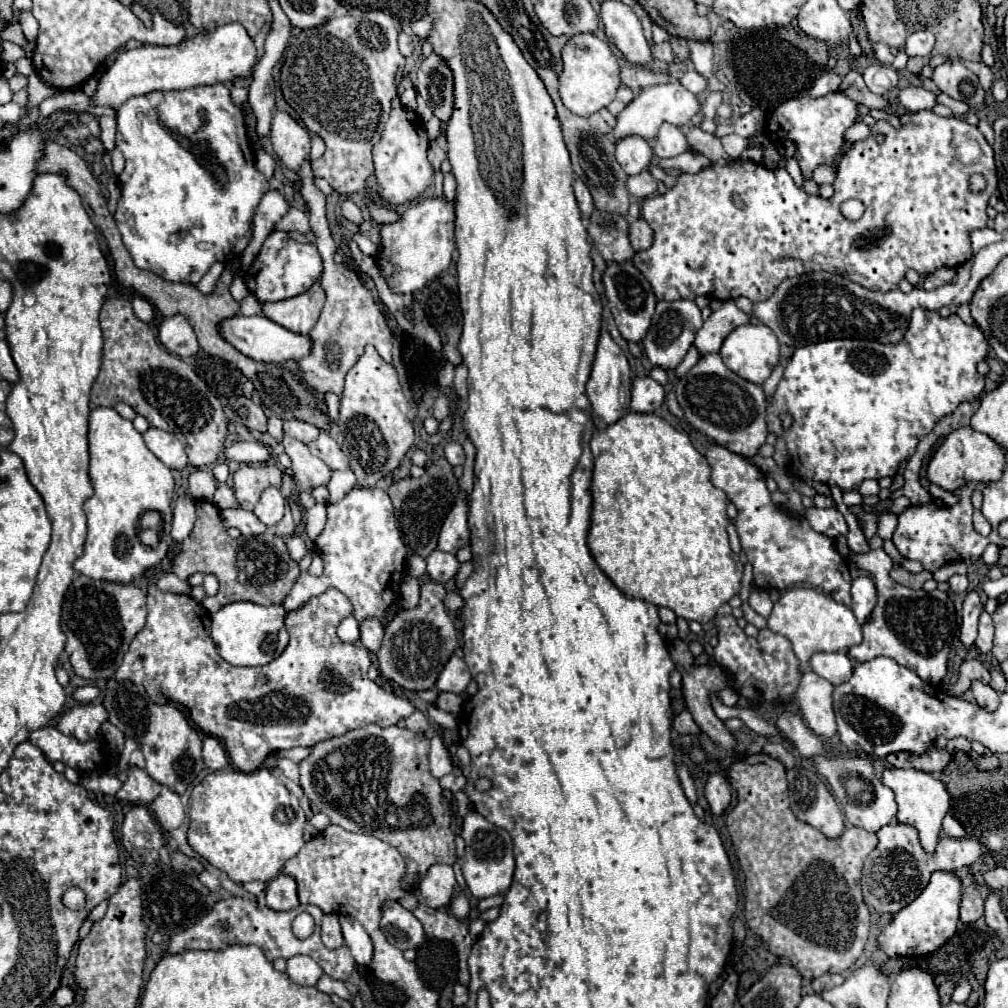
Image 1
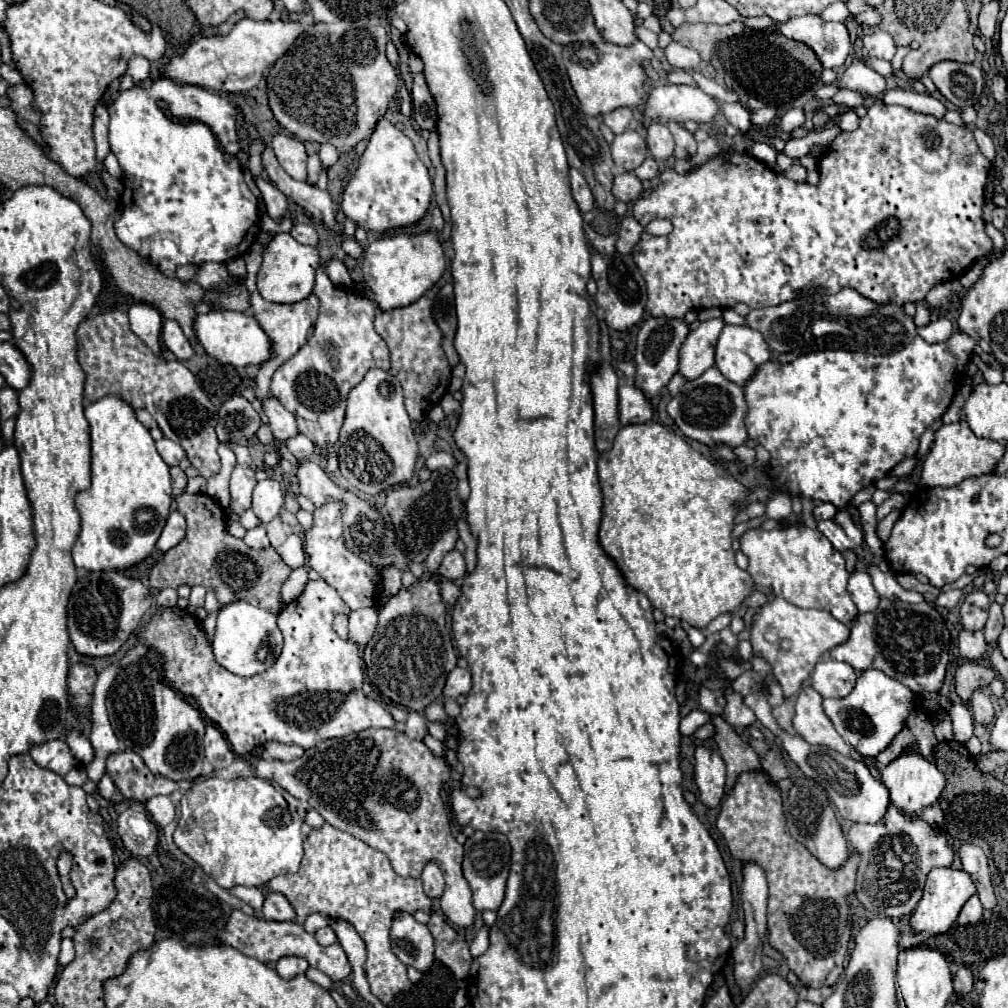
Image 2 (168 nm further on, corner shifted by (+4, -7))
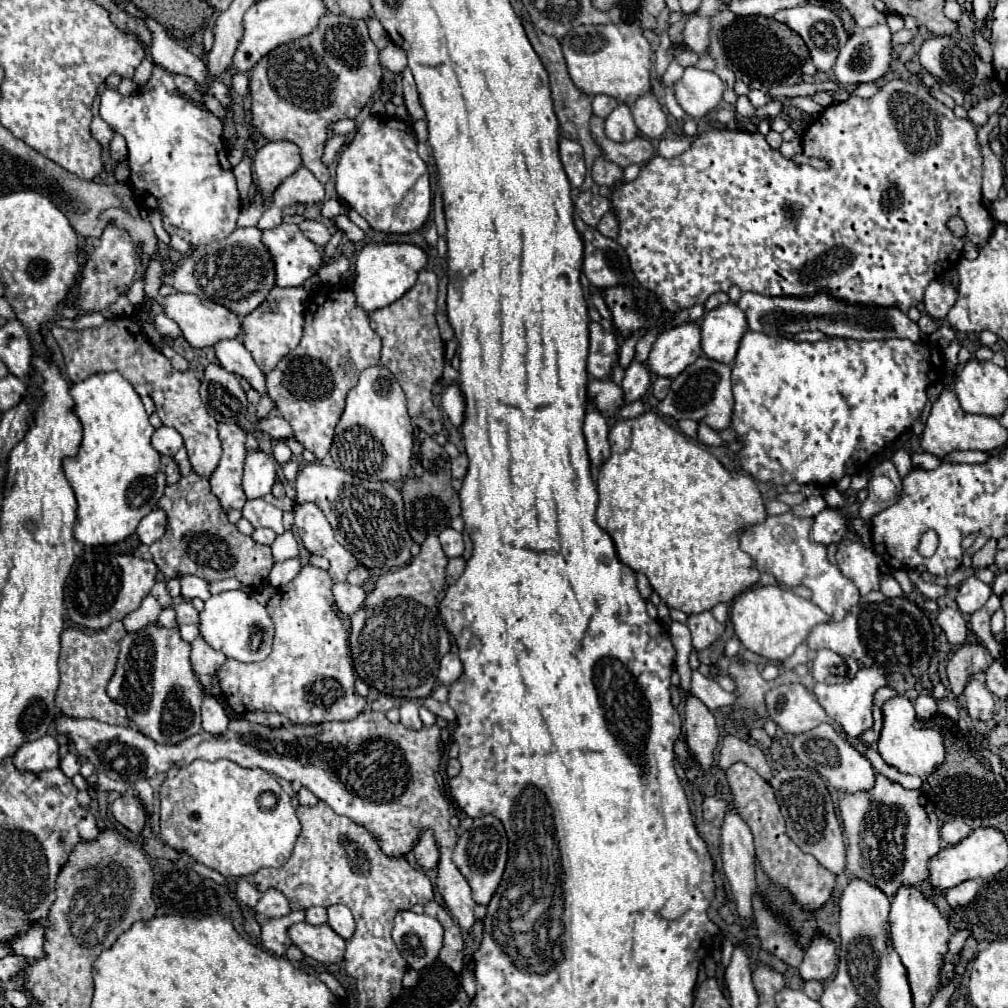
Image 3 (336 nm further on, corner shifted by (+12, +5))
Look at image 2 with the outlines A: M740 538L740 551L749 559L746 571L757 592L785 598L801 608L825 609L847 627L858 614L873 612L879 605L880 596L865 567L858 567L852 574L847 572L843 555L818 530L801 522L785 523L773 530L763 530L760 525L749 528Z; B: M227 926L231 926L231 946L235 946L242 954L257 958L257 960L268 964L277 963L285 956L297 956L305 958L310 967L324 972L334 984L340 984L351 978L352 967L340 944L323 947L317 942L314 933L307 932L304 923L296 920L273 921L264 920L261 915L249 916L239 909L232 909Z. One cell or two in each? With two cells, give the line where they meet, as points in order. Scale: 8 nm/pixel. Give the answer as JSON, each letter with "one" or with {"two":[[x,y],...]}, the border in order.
{"A":{"two":[[850,574],[846,583],[846,591],[858,613]]},"B":"one"}

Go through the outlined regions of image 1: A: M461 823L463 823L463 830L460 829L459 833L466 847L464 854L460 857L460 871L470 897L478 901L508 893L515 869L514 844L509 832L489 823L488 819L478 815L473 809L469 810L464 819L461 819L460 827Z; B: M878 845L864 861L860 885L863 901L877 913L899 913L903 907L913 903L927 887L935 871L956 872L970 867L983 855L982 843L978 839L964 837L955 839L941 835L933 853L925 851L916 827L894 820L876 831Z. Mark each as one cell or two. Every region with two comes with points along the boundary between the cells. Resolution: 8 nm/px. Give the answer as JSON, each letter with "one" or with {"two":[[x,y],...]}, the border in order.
{"A":"one","B":"one"}

